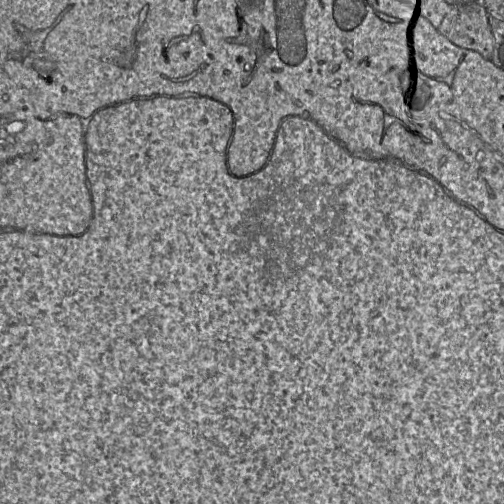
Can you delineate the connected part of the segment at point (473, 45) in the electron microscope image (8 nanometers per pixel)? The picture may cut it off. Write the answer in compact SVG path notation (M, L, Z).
M481 1L455 5L441 25L444 35L454 44L492 58L494 35L490 14Z

